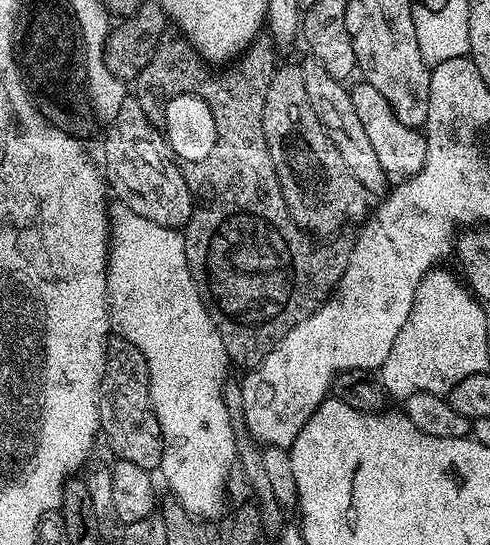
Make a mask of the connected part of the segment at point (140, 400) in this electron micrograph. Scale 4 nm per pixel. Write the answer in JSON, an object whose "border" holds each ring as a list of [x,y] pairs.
{"border":[[[116,335],[109,340],[108,354],[104,357],[104,380],[96,400],[100,416],[100,433],[119,460],[134,463],[149,471],[159,470],[164,454],[162,427],[150,399],[146,359],[134,343]]]}

